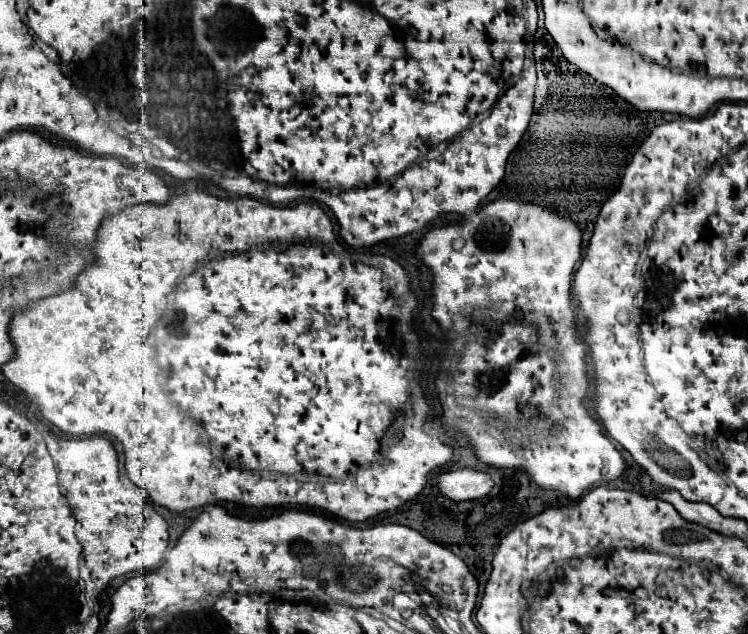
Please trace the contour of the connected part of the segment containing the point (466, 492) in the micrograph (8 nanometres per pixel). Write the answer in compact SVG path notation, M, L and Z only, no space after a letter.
M463 468L445 472L439 476L439 488L441 492L451 500L477 500L487 496L493 490L495 482L487 472Z

